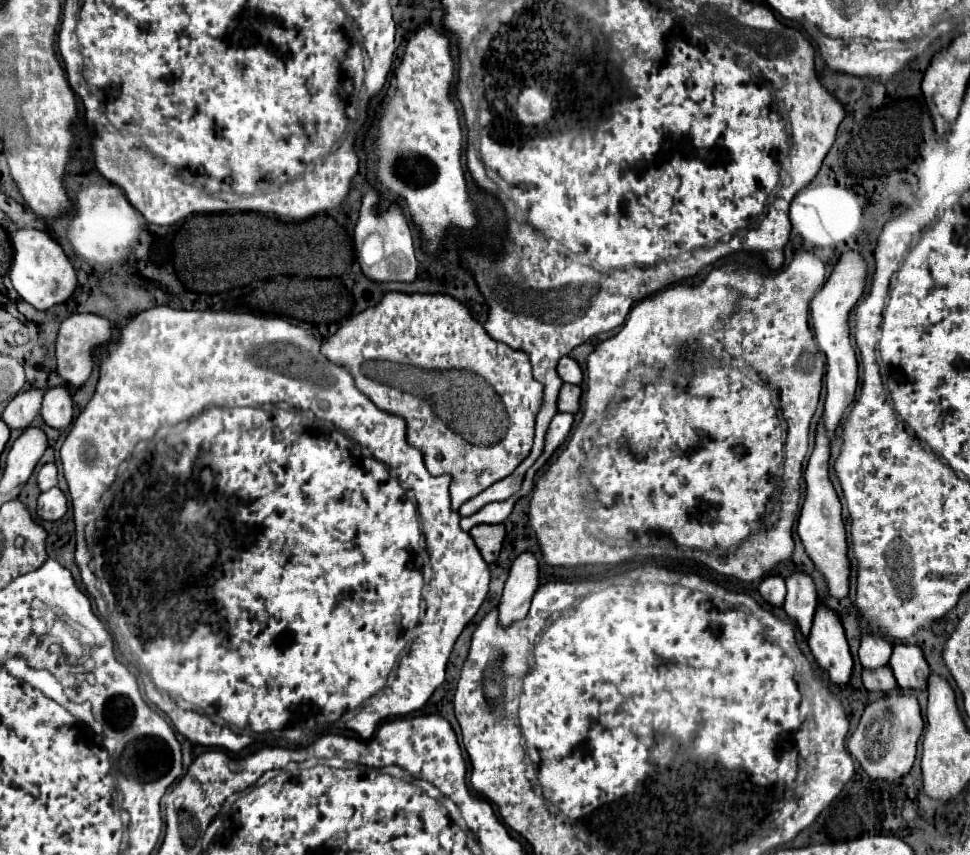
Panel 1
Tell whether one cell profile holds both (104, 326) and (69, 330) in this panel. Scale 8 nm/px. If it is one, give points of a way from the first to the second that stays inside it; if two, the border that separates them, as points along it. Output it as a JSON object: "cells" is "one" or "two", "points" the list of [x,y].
{"cells":"one","points":[[86,324]]}

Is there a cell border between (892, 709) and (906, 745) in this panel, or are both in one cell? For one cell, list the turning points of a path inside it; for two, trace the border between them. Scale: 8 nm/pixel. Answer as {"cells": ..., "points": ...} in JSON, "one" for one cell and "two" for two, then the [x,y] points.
{"cells":"one","points":[[902,726]]}

